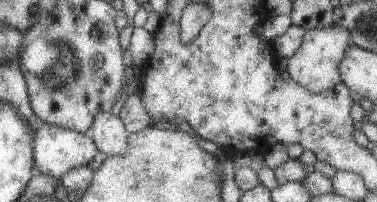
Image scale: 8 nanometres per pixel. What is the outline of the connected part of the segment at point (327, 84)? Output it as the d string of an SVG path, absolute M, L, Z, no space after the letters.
M340 24L307 31L300 49L287 61L287 71L291 79L318 93L336 87L343 81L341 61L345 58L351 43L351 31Z

